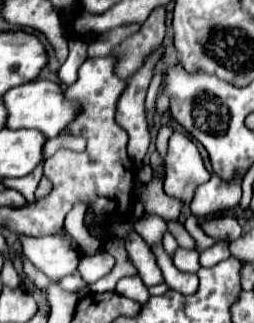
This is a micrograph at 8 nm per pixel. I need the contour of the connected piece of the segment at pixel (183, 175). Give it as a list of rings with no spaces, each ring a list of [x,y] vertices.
[[[174,132],[170,136],[164,164],[166,164],[164,192],[184,202],[190,202],[194,190],[210,180],[210,172],[206,170],[196,144],[182,132]]]

